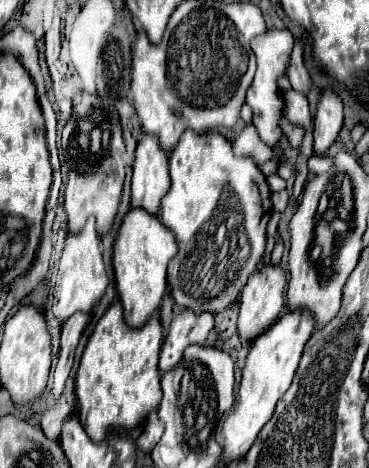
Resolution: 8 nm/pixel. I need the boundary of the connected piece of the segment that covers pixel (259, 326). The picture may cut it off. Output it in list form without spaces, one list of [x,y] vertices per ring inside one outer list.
[[[266,265],[262,271],[252,273],[248,285],[240,295],[240,317],[238,317],[238,335],[242,341],[254,341],[268,327],[272,327],[284,307],[284,287],[286,273],[280,265]]]

